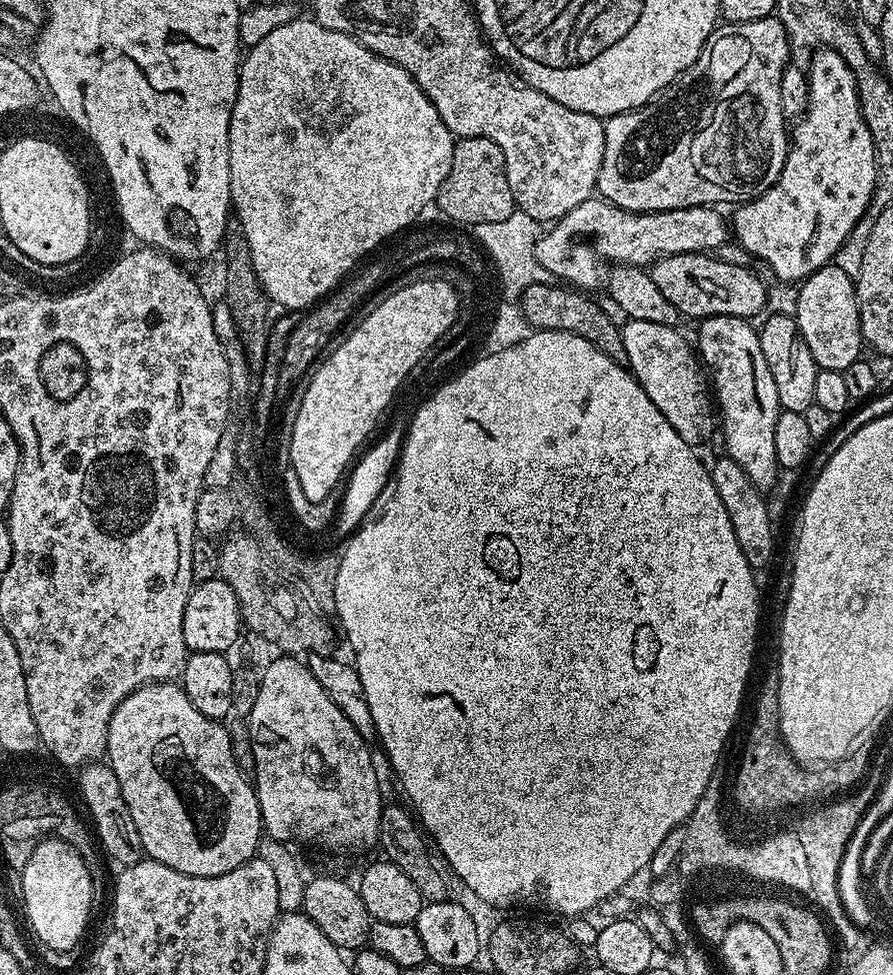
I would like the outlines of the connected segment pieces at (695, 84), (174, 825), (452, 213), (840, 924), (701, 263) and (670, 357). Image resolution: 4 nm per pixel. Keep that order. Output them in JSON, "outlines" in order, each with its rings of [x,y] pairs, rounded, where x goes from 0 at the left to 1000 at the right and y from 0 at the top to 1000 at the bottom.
{"outlines":[[[[868,15],[849,18],[844,23],[831,23],[830,25],[807,24],[791,43],[791,47],[779,62],[779,66],[765,74],[738,98],[733,98],[726,106],[708,115],[698,115],[676,123],[679,150],[674,158],[674,174],[670,178],[667,197],[675,204],[682,205],[688,211],[692,211],[697,215],[740,217],[741,215],[759,215],[773,211],[811,211],[806,209],[828,211],[838,208],[840,205],[845,205],[851,198],[862,195],[862,191],[867,191],[867,187],[871,187],[871,178],[876,178],[876,170],[880,166],[885,151],[885,135],[881,130],[878,132],[880,120],[876,113],[876,101],[873,99],[876,76],[884,65],[881,33],[877,29],[876,23]]],[[[200,701],[161,702],[131,724],[121,746],[119,783],[132,794],[137,818],[141,818],[150,847],[155,847],[155,859],[165,881],[181,884],[204,896],[243,898],[288,877],[296,844],[283,801],[262,782],[256,748],[221,728]]],[[[543,139],[512,143],[508,162],[504,166],[504,178],[499,178],[499,187],[495,187],[486,209],[511,230],[532,232],[571,224],[571,219],[579,216],[579,211],[571,195],[571,183],[567,183],[564,155]]],[[[960,807],[953,814],[945,814],[931,823],[919,824],[917,826],[919,829],[903,834],[896,841],[896,848],[890,850],[890,855],[898,864],[899,871],[903,872],[904,887],[907,888],[908,906],[906,916],[910,923],[908,926],[917,932],[922,943],[929,949],[931,955],[936,960],[937,958],[941,959],[942,966],[950,972],[960,971],[959,973],[962,973],[964,971],[963,960],[965,960],[965,954],[947,937],[947,933],[943,929],[941,914],[936,912],[936,906],[941,895],[943,876],[947,872],[947,868],[952,864],[965,835],[975,825],[972,821],[972,812],[968,812],[963,807]]],[[[787,258],[740,263],[729,272],[728,280],[732,292],[755,312],[763,325],[850,325],[857,319],[856,311],[861,311],[862,308],[857,288],[851,288],[840,276],[832,275],[829,271],[819,271],[815,267],[805,267],[804,264],[805,262]]],[[[707,327],[694,337],[704,367],[702,378],[717,393],[719,400],[723,400],[723,408],[728,408],[728,412],[741,421],[741,429],[746,429],[746,433],[759,441],[759,449],[764,449],[764,453],[785,457],[796,449],[797,439],[800,443],[804,431],[800,426],[798,407],[794,399],[793,402],[788,399],[791,386],[785,370],[772,346],[769,349],[761,339],[760,335]]]]}

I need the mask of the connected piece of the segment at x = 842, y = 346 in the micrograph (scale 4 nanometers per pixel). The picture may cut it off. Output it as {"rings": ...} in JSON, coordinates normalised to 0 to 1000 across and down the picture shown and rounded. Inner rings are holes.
{"rings":[[[933,269],[907,281],[905,286],[895,292],[889,323],[903,355],[907,355],[907,363],[912,363],[915,378],[924,377],[944,383],[957,369],[964,368],[963,357],[966,358],[969,352],[963,344],[959,289],[948,274]]]}

